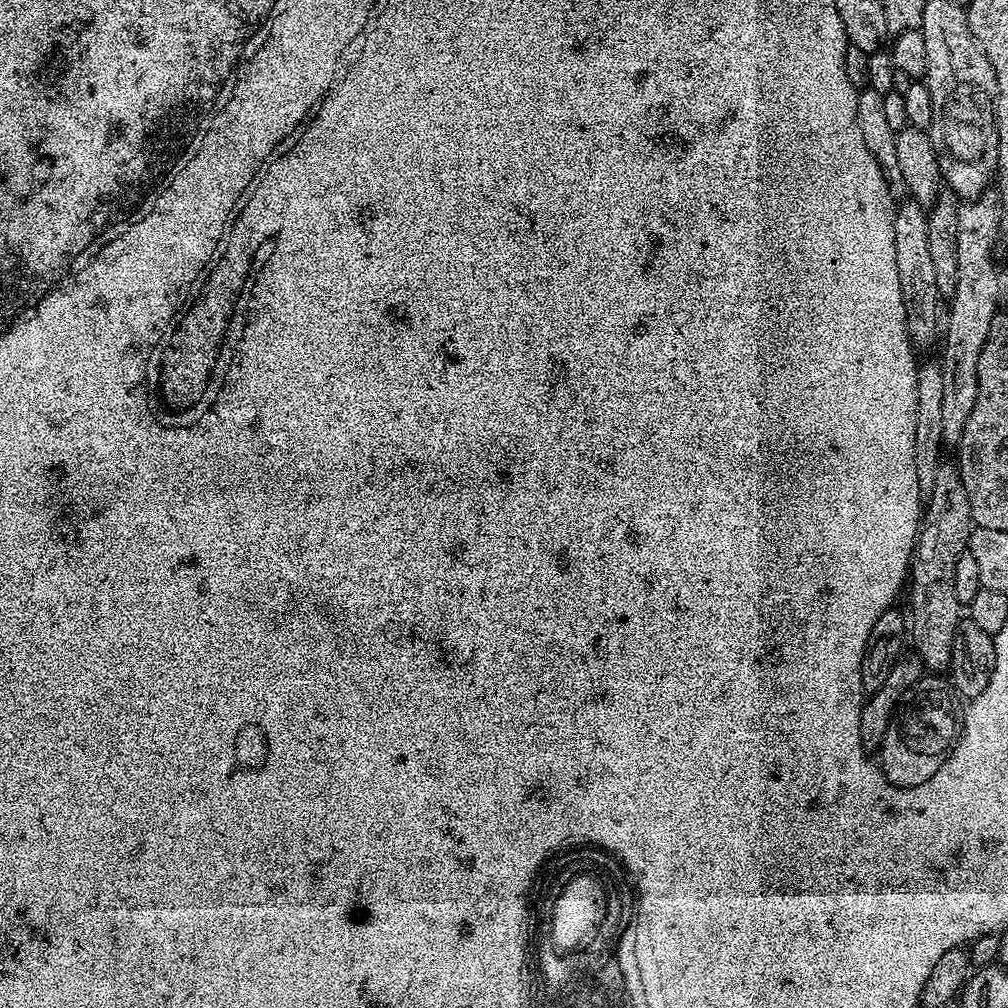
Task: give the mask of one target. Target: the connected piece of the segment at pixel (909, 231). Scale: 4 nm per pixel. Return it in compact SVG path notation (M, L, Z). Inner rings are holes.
M908 198L896 209L894 218L894 262L898 265L898 286L902 286L902 302L906 306L908 338L913 345L928 344L937 339L936 307L942 303L937 283L934 282L933 261L930 259L927 238L928 212L925 207Z

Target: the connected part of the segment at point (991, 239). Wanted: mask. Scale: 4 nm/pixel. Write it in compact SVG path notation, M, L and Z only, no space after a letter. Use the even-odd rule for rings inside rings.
M985 194L977 200L959 205L958 216L958 274L957 285L950 297L948 325L943 325L944 360L942 359L942 440L945 445L959 445L962 430L966 430L966 418L974 410L974 398L978 398L978 354L990 334L990 322L994 322L1000 304L1000 272L996 269L996 239L1000 236L1000 211L1002 205L995 195Z

